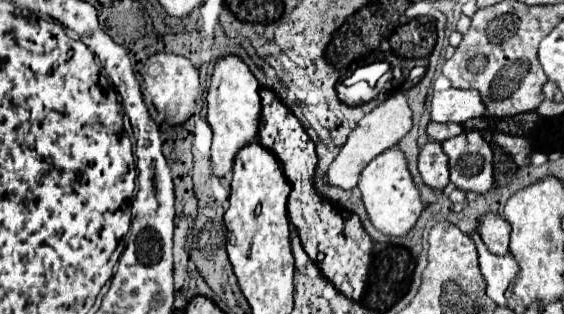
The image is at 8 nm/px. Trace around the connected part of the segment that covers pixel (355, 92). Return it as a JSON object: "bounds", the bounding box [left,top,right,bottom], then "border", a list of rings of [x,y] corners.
{"bounds":[335,82,373,106],"border":[[[337,82],[335,86],[337,96],[343,104],[355,106],[355,104],[365,104],[369,100],[373,100],[373,90],[367,86],[367,82],[357,82],[353,86],[343,86],[341,82]]]}

